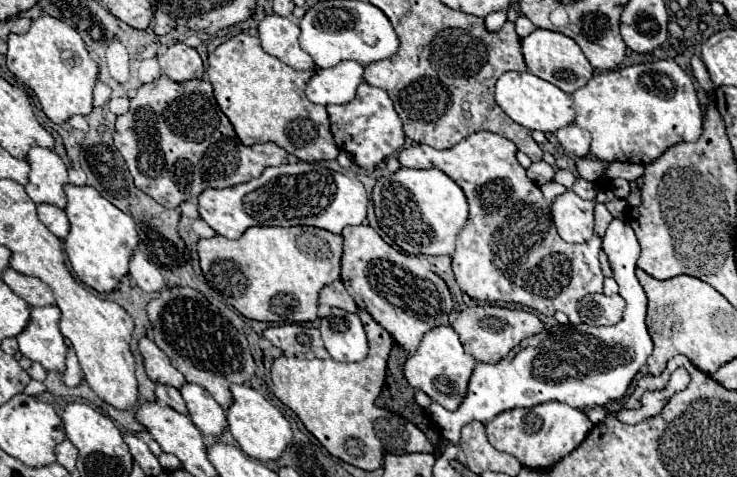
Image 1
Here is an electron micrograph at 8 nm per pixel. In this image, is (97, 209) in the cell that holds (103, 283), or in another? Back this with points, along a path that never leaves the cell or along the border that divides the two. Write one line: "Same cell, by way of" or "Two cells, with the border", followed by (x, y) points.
Same cell, by way of (106, 258)

